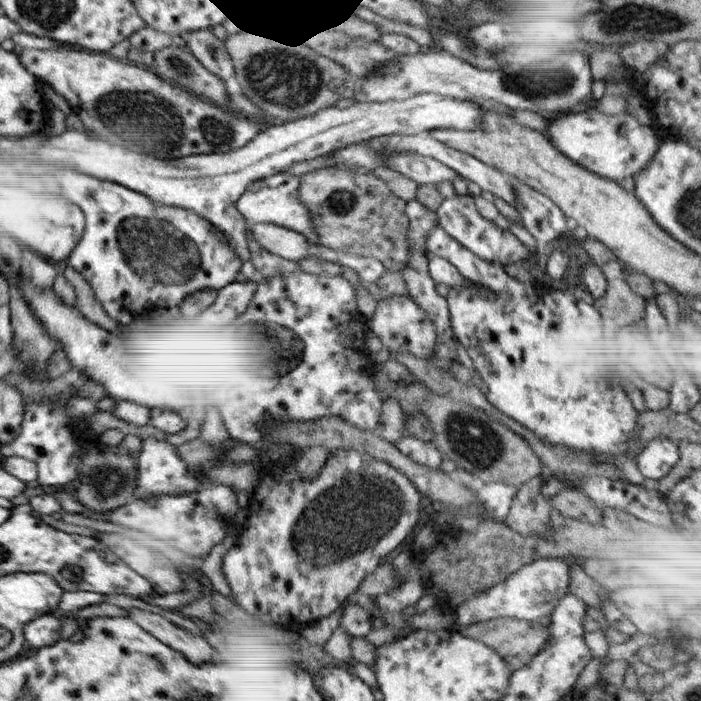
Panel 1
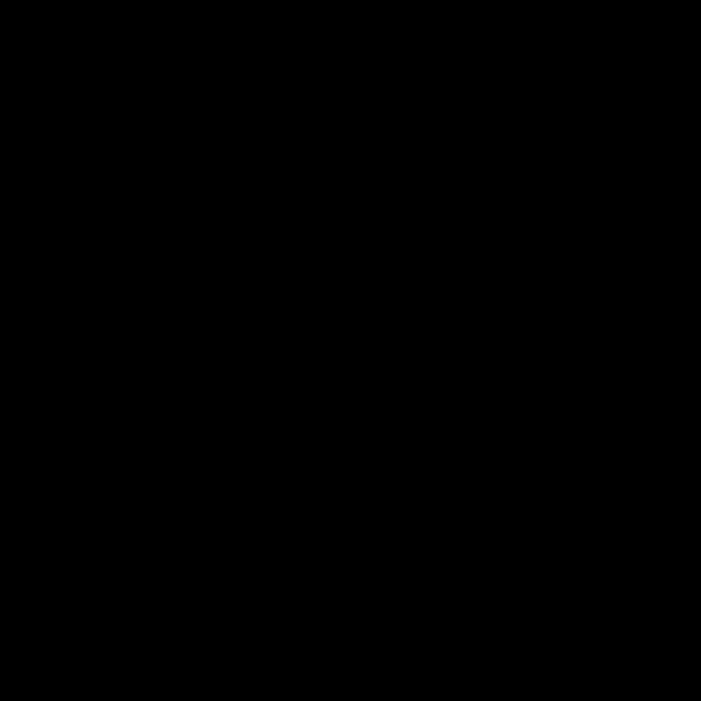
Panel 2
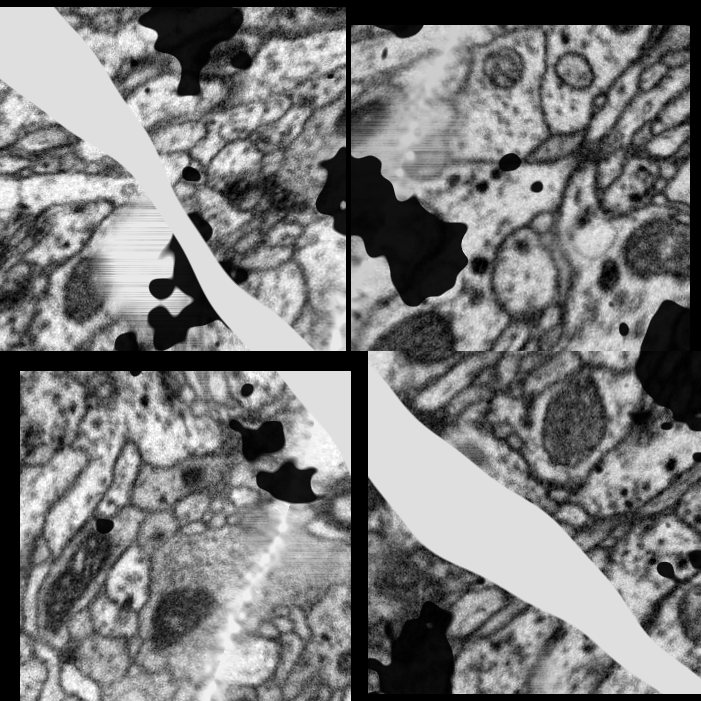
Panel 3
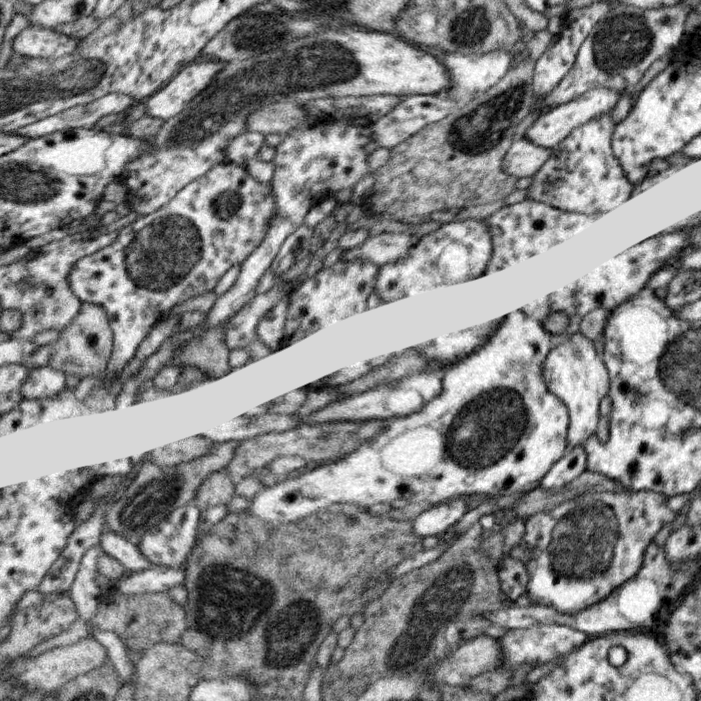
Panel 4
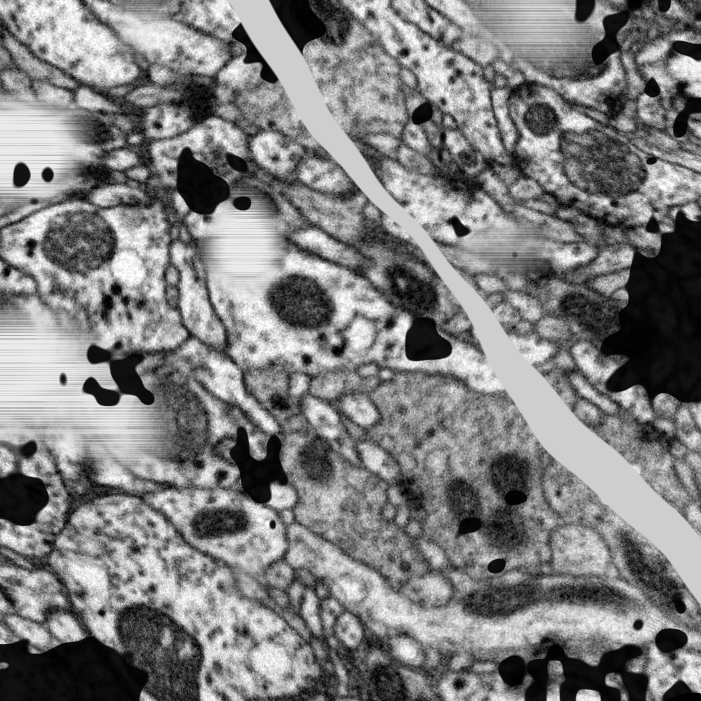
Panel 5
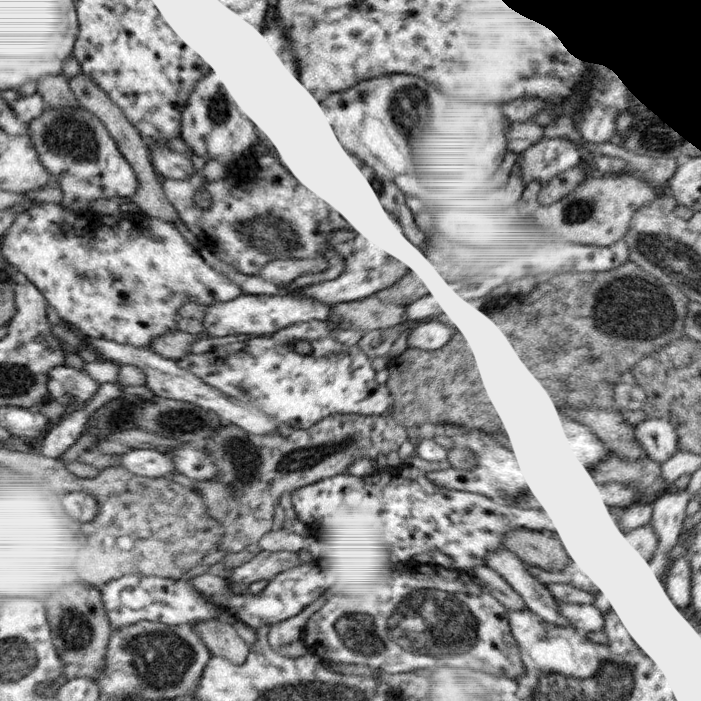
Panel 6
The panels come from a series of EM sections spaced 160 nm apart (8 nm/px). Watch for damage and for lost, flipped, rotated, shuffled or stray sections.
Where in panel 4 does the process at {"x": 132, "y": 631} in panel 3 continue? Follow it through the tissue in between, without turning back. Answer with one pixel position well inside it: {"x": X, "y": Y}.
{"x": 130, "y": 556}

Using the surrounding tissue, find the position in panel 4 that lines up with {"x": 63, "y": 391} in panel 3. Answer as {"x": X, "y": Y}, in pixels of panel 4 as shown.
{"x": 97, "y": 314}

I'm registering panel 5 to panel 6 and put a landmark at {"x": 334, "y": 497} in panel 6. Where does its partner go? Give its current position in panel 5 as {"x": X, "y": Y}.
{"x": 446, "y": 222}

